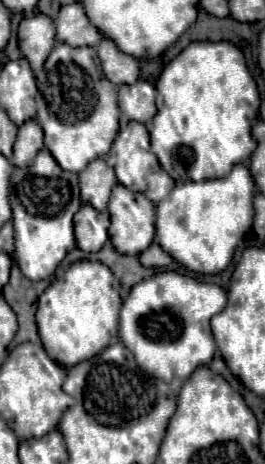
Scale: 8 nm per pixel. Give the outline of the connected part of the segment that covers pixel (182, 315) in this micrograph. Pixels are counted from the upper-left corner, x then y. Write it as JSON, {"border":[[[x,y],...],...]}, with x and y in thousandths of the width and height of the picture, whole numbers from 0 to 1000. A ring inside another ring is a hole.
{"border":[[[596,586],[491,625],[453,672],[445,724],[468,737],[468,746],[506,763],[521,789],[536,789],[536,797],[551,797],[558,806],[581,806],[581,815],[611,815],[619,823],[649,823],[664,815],[702,819],[747,789],[770,789],[785,784],[785,776],[800,776],[815,741],[792,711],[792,685],[838,672],[845,664],[853,664],[853,629],[830,616],[747,608],[672,586]]]}

